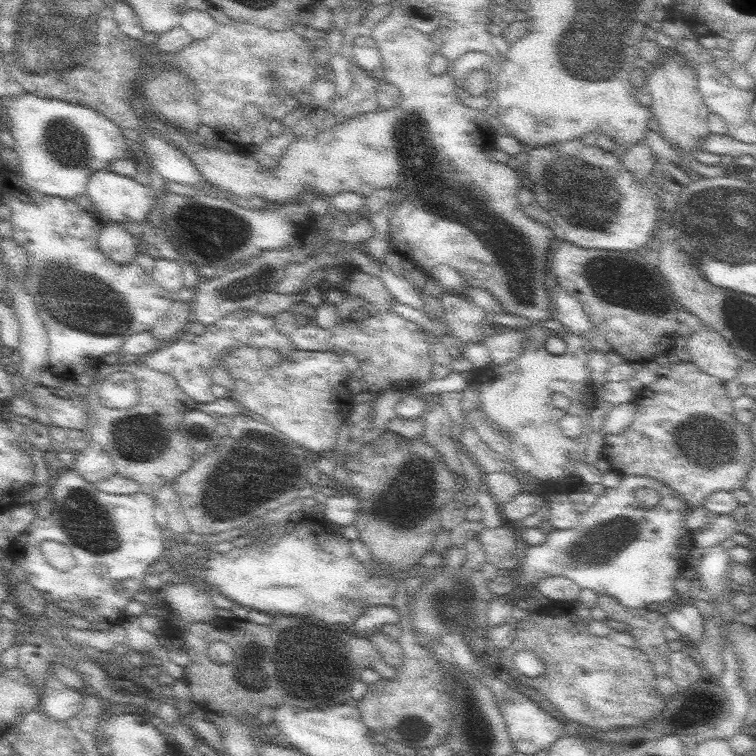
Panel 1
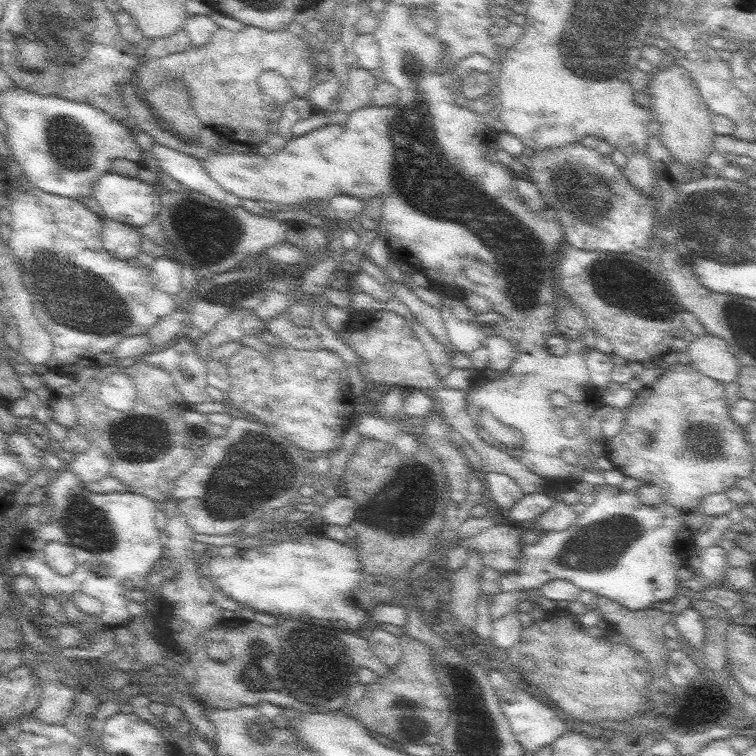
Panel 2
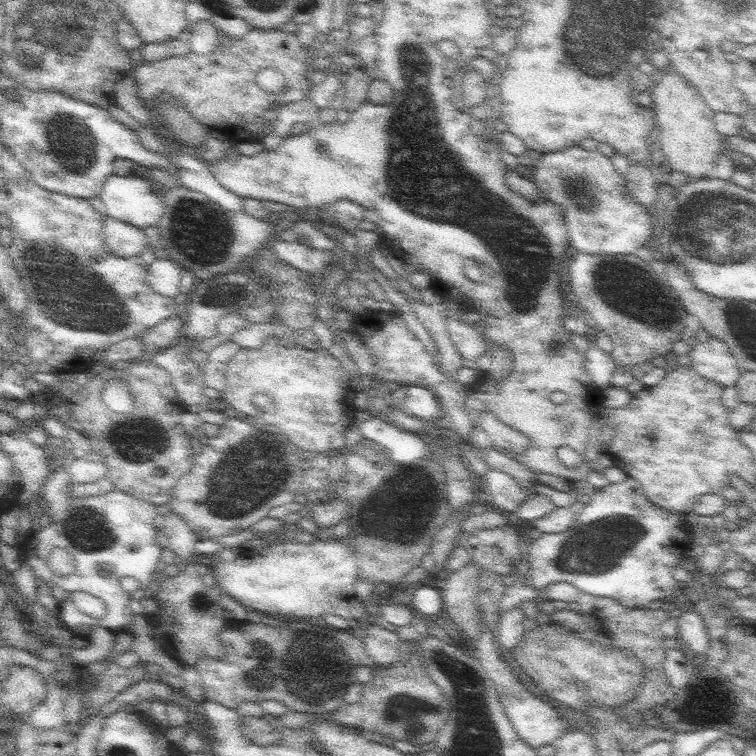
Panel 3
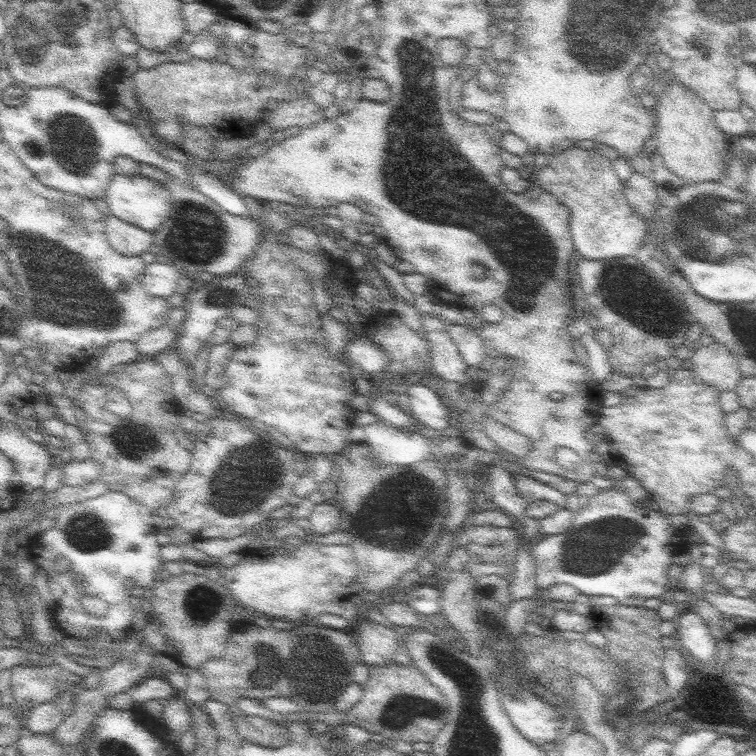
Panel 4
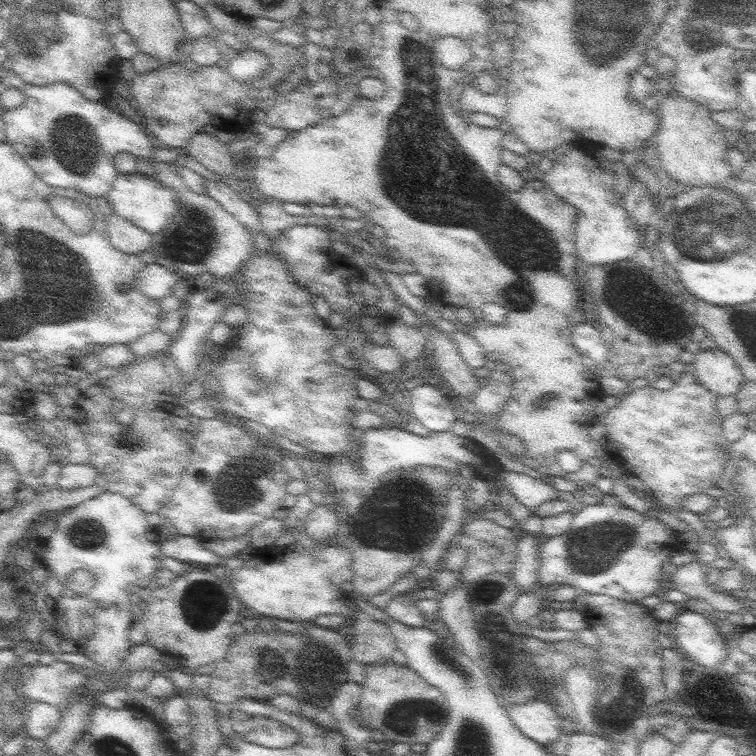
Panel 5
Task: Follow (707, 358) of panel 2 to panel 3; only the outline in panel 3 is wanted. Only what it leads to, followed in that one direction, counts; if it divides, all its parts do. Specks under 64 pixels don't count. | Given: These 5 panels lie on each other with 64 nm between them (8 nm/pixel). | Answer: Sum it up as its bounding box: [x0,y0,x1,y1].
[689,338,741,388]

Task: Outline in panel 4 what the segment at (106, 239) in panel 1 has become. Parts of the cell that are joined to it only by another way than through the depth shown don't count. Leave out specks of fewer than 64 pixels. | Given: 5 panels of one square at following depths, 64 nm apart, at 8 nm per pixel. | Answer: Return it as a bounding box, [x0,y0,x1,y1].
[105,214,151,258]

